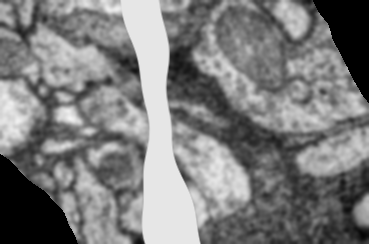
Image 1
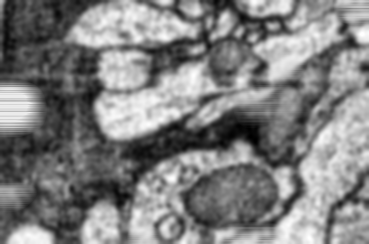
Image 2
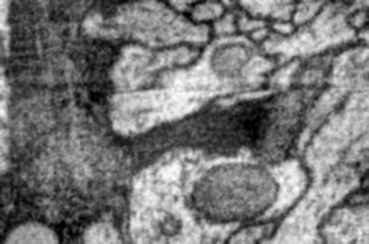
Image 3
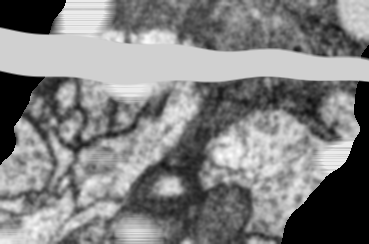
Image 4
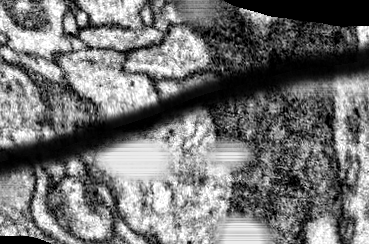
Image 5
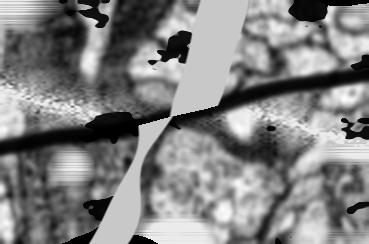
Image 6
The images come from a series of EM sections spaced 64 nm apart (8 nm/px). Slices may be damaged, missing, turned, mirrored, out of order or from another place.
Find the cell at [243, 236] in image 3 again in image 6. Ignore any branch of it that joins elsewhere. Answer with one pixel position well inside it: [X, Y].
[313, 230]

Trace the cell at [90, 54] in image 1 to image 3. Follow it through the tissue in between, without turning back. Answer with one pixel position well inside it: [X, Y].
[330, 30]

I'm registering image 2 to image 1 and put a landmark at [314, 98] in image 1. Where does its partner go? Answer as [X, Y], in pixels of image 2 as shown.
[156, 238]

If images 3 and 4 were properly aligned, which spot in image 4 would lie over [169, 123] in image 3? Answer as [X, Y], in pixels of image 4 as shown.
[187, 135]

